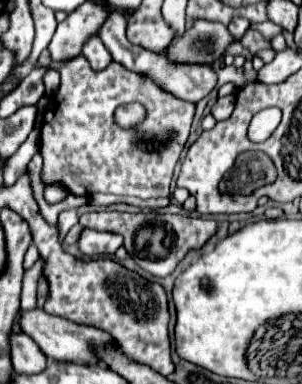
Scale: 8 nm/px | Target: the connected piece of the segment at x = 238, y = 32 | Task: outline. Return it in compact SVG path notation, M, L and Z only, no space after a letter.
M234 17L228 25L228 30L235 38L235 42L238 42L244 36L249 27L250 22L248 20L242 17Z

